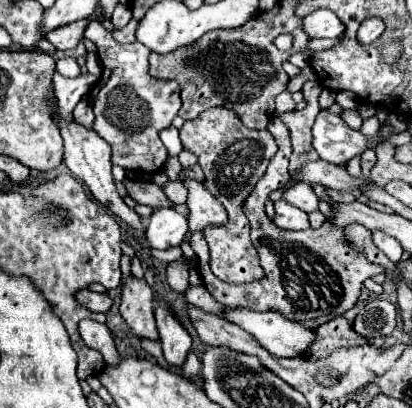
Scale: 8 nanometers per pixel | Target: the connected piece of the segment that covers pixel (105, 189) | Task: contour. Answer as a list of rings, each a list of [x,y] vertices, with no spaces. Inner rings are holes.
[[[77,122],[69,124],[69,128],[61,130],[61,136],[63,136],[63,144],[65,144],[65,152],[63,152],[63,164],[71,170],[71,174],[75,178],[79,178],[93,194],[93,198],[97,202],[101,202],[103,206],[107,206],[113,214],[117,214],[123,222],[131,224],[133,228],[137,228],[137,238],[145,238],[145,232],[143,232],[143,224],[137,216],[137,212],[133,208],[129,208],[123,198],[117,194],[117,188],[113,184],[113,176],[111,176],[111,158],[109,158],[109,144],[105,144],[105,140],[101,140],[97,136],[97,132],[93,130],[87,130],[83,126],[79,126]]]

